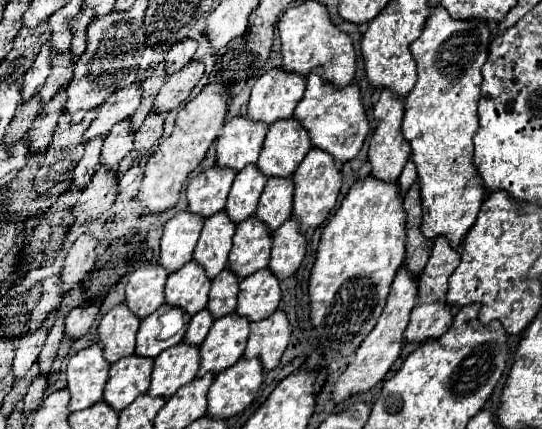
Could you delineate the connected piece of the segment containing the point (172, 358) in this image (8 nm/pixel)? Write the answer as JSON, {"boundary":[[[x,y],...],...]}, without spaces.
{"boundary":[[[178,343],[162,351],[154,359],[152,383],[148,395],[152,397],[172,397],[182,385],[190,383],[198,373],[198,345]]]}

